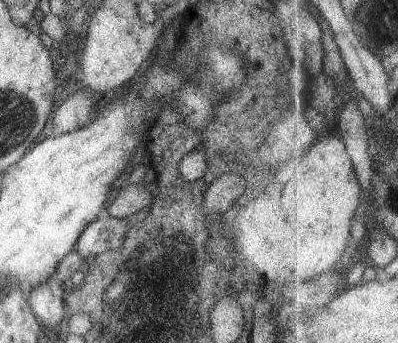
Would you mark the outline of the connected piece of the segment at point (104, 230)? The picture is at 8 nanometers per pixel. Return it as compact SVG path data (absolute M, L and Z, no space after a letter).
M102 214L84 227L73 249L84 259L115 249L121 245L127 228L124 219Z

